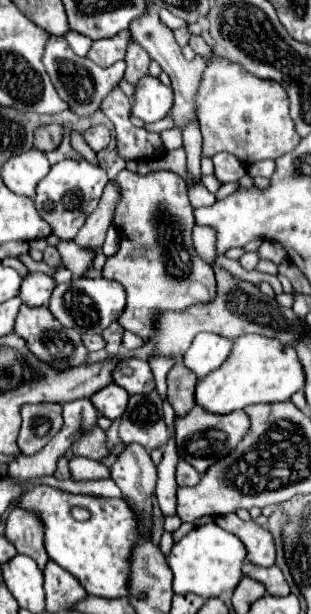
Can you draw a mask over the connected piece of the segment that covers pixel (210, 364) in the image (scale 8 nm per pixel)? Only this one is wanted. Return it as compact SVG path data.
M199 334L195 336L189 350L183 354L183 364L187 370L195 372L197 378L207 376L217 370L231 352L233 342L217 334Z

